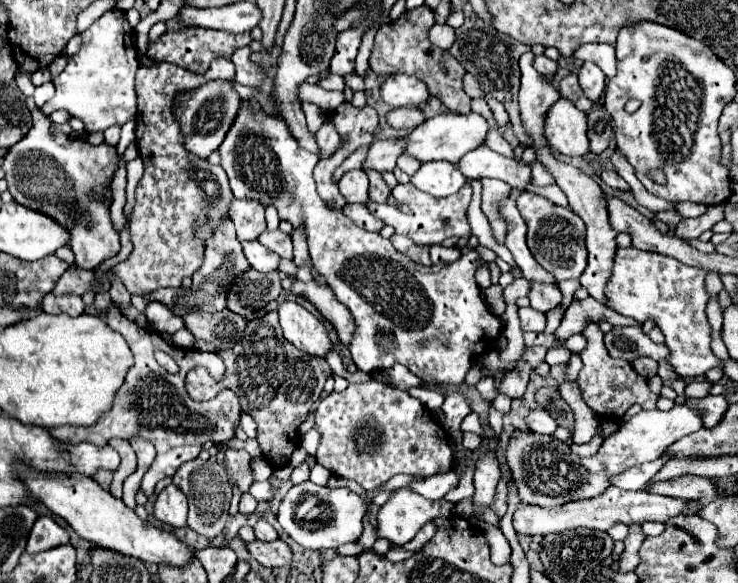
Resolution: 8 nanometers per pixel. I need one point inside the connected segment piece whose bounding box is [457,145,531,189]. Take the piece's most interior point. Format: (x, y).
(482, 162)

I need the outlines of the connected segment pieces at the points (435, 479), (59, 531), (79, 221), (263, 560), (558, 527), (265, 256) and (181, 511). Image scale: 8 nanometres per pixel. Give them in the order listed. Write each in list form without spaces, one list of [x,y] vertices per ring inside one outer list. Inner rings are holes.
[[[449,471],[445,475],[433,475],[433,477],[425,479],[425,481],[411,483],[409,487],[415,489],[415,491],[419,491],[427,499],[443,499],[447,495],[447,491],[451,491],[457,483],[459,483],[457,473]]]
[[[43,515],[35,521],[29,541],[27,541],[27,553],[41,553],[59,545],[69,543],[69,533],[49,515]]]
[[[29,105],[29,107],[31,107],[31,113],[33,113],[33,127],[31,127],[31,131],[29,131],[29,133],[27,133],[27,135],[25,135],[25,137],[23,137],[23,139],[21,139],[21,141],[15,145],[15,147],[11,147],[11,149],[7,151],[7,155],[5,155],[5,161],[3,161],[3,169],[5,169],[5,179],[7,179],[7,183],[9,183],[9,191],[11,191],[11,195],[13,195],[13,199],[15,199],[17,203],[21,203],[21,205],[27,205],[27,207],[31,207],[31,209],[39,209],[39,211],[43,211],[43,213],[47,213],[47,215],[55,217],[57,221],[63,221],[63,225],[67,225],[67,227],[71,229],[71,241],[69,241],[69,245],[71,245],[71,249],[73,249],[73,253],[75,253],[75,261],[77,261],[77,265],[79,265],[81,269],[95,269],[95,267],[97,267],[101,261],[105,261],[105,259],[109,259],[109,257],[113,257],[113,255],[117,255],[117,253],[119,253],[119,233],[113,229],[113,223],[111,223],[111,219],[109,219],[109,203],[111,203],[111,197],[109,197],[109,193],[105,193],[105,191],[103,191],[103,187],[107,187],[107,185],[109,185],[109,181],[111,181],[111,177],[113,177],[113,171],[115,171],[115,163],[117,163],[117,153],[115,153],[115,147],[111,147],[111,145],[107,145],[107,143],[101,143],[101,145],[97,145],[97,147],[95,147],[95,145],[91,145],[91,143],[85,143],[85,141],[71,141],[71,139],[69,139],[65,133],[47,129],[47,127],[45,127],[45,123],[43,123],[43,127],[41,127],[41,123],[37,125],[37,123],[35,123],[35,105]],[[89,189],[95,189],[97,193],[105,193],[105,197],[107,197],[107,199],[105,199],[105,201],[95,201],[95,199],[89,199],[89,197],[85,195],[85,191],[89,191]]]
[[[275,539],[271,543],[251,541],[247,543],[247,549],[263,567],[285,567],[293,559],[293,551],[281,539]]]
[[[619,487],[607,489],[603,497],[591,499],[591,501],[571,501],[555,509],[543,509],[535,505],[521,505],[515,515],[513,515],[513,527],[519,535],[549,535],[549,533],[561,533],[565,529],[597,529],[597,531],[609,531],[617,521],[633,525],[633,523],[643,523],[643,521],[669,521],[675,515],[683,515],[689,509],[689,501],[677,499],[677,497],[667,497],[667,495],[655,495],[647,491],[623,491]]]
[[[245,241],[243,251],[245,251],[245,257],[253,269],[257,269],[261,273],[269,273],[269,271],[279,269],[281,257],[277,253],[273,253],[271,249],[267,249],[265,245],[261,245],[259,241]]]
[[[167,485],[155,501],[155,517],[171,527],[183,527],[187,521],[187,497],[177,485]]]

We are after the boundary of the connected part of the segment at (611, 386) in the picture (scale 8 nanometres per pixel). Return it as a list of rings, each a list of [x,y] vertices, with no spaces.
[[[591,323],[585,331],[583,331],[585,339],[587,339],[587,347],[579,353],[583,359],[583,369],[579,371],[579,387],[583,393],[583,399],[587,403],[587,407],[597,415],[597,417],[605,417],[611,421],[619,421],[619,417],[633,405],[639,403],[643,409],[657,409],[655,403],[659,399],[659,395],[655,395],[649,385],[647,379],[643,379],[641,375],[637,375],[633,371],[633,367],[623,361],[623,359],[613,359],[603,343],[603,331],[599,329],[597,323]]]

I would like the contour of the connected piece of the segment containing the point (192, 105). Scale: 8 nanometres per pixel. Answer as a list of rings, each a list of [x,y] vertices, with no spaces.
[[[207,81],[205,85],[193,91],[177,93],[173,117],[181,125],[181,133],[185,137],[185,149],[191,155],[207,159],[221,145],[227,129],[231,127],[231,121],[235,119],[235,109],[239,109],[239,103],[241,99],[231,89],[229,81]]]

